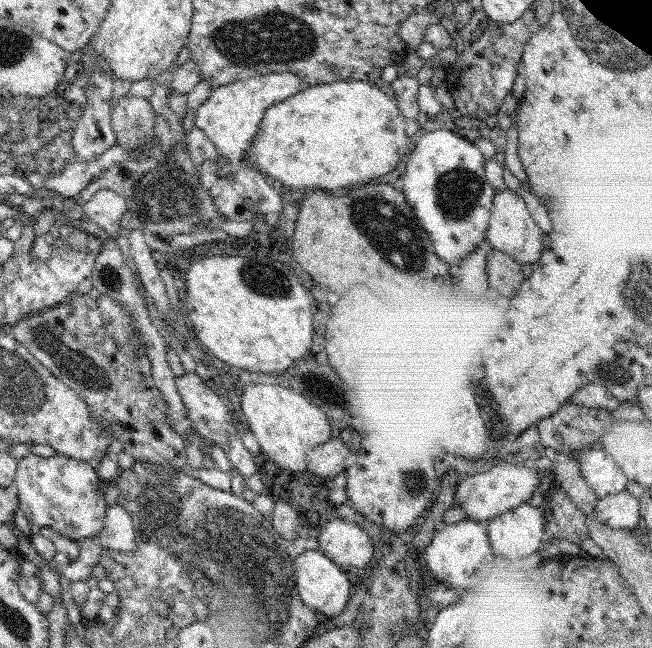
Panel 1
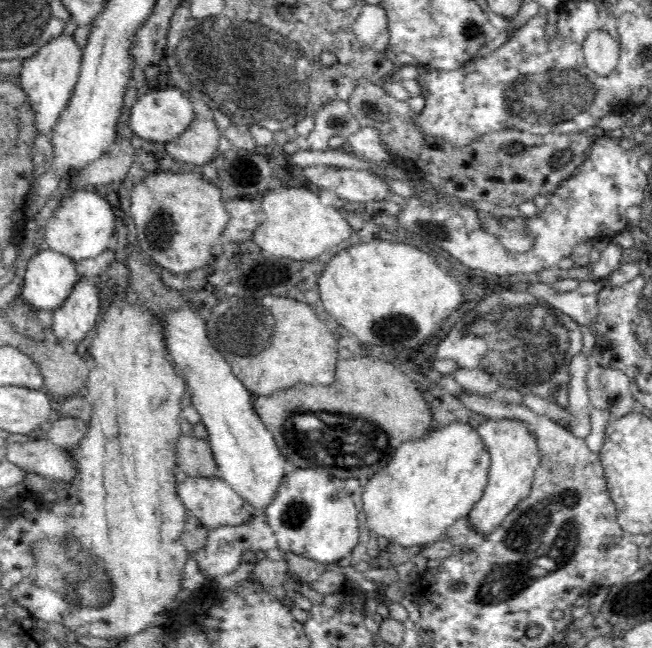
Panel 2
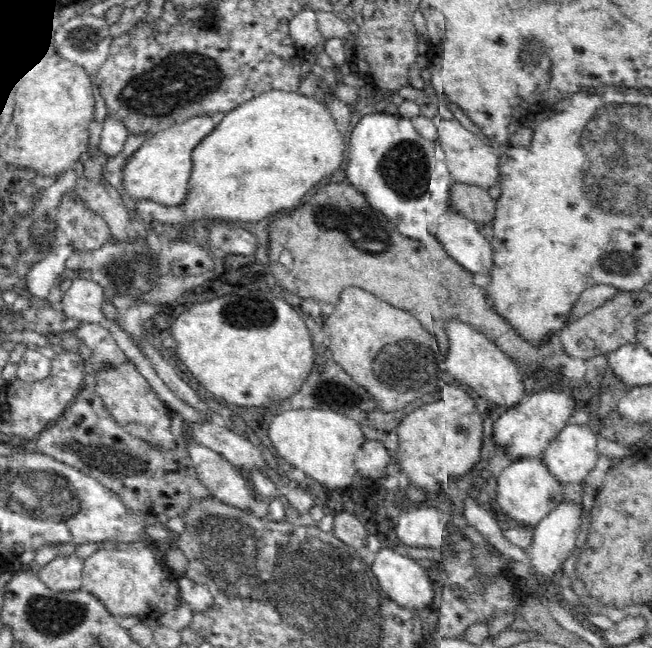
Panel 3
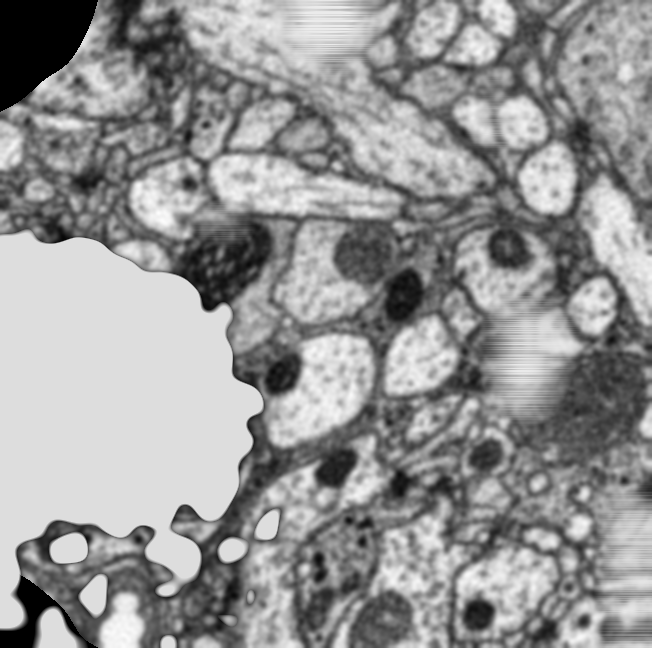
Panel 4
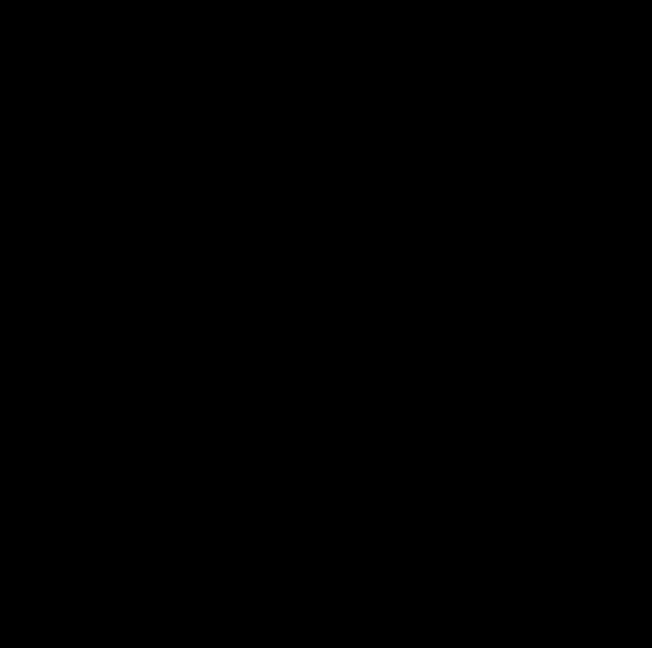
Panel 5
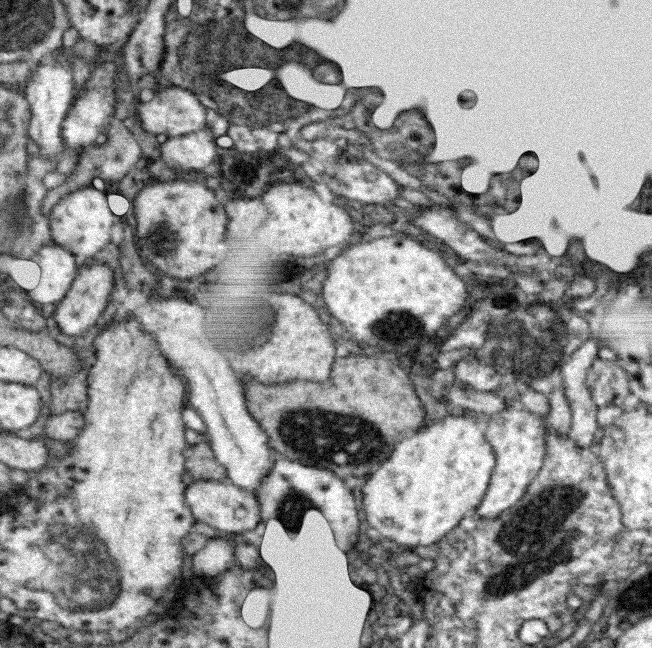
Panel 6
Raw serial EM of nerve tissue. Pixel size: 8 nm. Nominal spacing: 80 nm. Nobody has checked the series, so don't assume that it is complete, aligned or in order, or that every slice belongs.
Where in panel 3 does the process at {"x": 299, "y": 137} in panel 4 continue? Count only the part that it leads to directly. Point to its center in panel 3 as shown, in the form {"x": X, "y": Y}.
{"x": 473, "y": 202}

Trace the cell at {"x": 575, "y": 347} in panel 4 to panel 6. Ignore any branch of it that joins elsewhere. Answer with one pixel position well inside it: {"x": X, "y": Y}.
{"x": 195, "y": 152}

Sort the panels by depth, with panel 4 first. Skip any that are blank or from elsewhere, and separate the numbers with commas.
4, 2, 6, 1, 3

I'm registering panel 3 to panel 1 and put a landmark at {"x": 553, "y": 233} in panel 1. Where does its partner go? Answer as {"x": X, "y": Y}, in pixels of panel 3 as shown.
{"x": 509, "y": 153}

